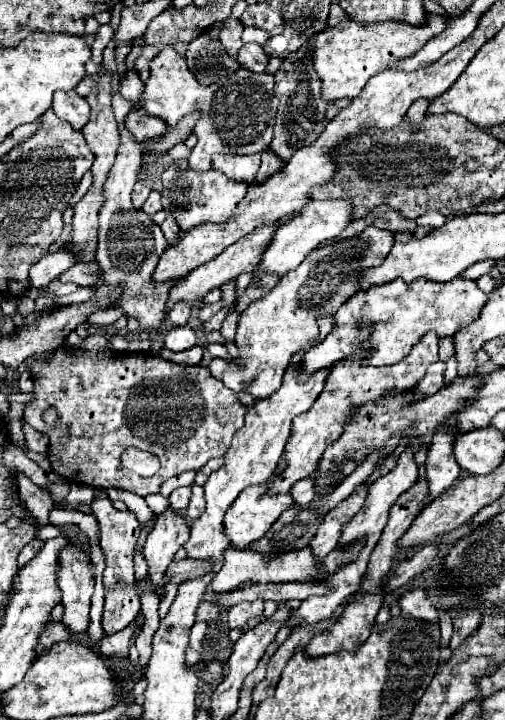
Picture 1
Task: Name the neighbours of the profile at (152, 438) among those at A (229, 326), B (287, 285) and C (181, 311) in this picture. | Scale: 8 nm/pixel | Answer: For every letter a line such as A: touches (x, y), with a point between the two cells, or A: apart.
A: apart
B: touches (220, 380)
C: apart

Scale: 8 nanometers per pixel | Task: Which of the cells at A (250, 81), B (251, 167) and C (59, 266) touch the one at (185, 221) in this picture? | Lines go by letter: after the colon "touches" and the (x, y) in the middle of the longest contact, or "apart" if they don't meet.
A: touches (196, 169)
B: touches (229, 177)
C: apart

